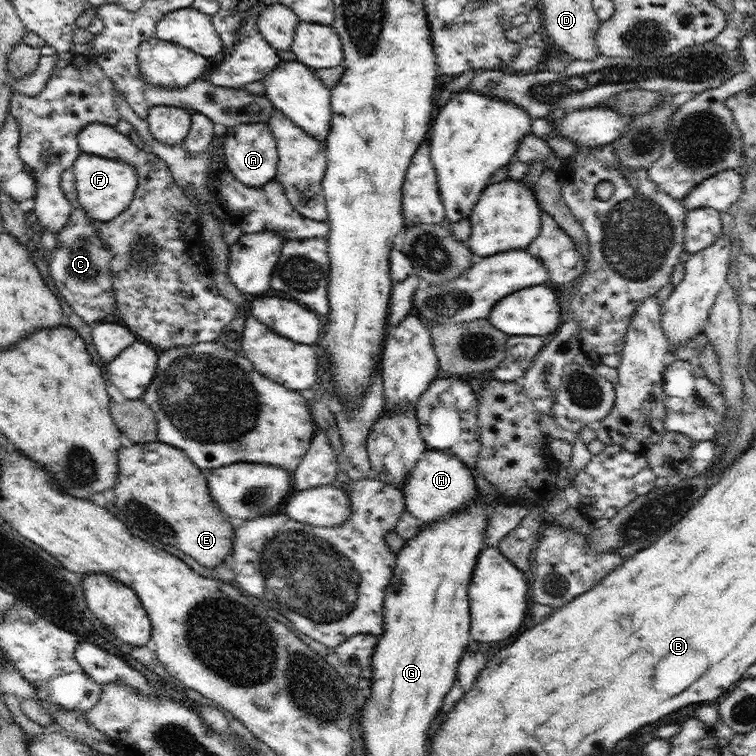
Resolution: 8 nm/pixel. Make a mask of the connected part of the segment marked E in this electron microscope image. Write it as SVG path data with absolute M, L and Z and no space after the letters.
M139 443L132 448L120 448L118 466L120 466L120 476L114 490L116 490L118 518L124 524L140 528L146 534L146 542L158 548L164 548L164 544L174 546L192 556L200 566L206 566L210 570L231 559L235 529L224 518L222 510L212 502L210 490L206 486L206 476L192 464L192 460L184 451L165 443Z

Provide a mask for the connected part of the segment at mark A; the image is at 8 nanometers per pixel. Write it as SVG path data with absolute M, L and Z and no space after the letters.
M267 122L227 127L224 161L227 170L240 182L251 188L263 188L264 184L275 179L278 160L276 139Z

